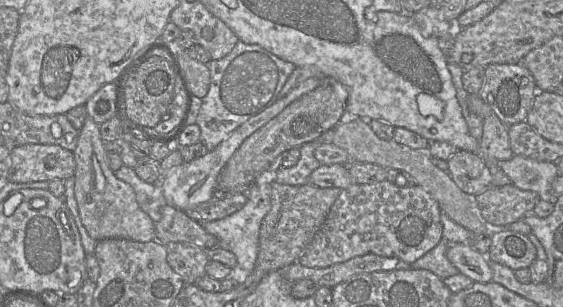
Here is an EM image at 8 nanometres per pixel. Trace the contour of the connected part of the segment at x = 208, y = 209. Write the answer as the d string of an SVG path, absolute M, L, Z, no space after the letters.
M231 194L224 198L212 197L210 200L190 209L185 213L198 223L225 218L240 210L247 202L245 194Z

